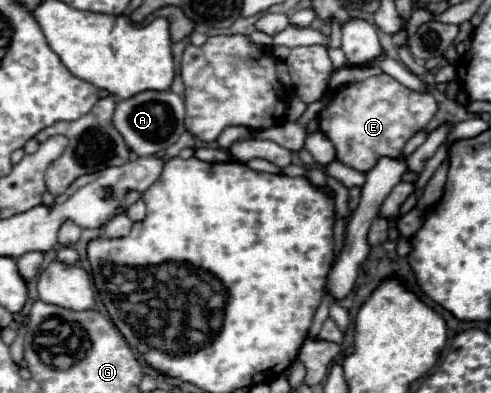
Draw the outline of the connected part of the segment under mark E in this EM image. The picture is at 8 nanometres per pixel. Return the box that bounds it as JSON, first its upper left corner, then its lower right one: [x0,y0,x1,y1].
[318,73,436,173]

